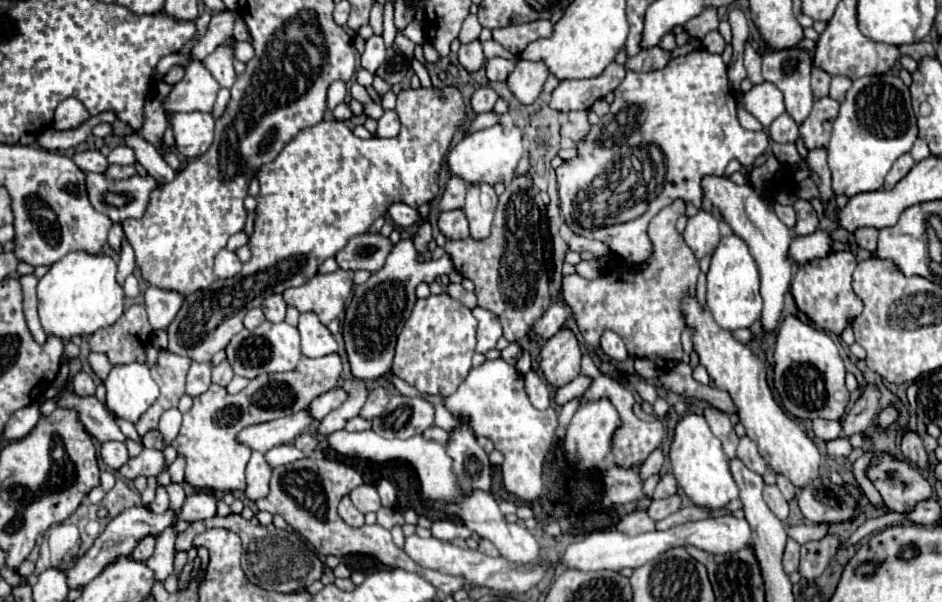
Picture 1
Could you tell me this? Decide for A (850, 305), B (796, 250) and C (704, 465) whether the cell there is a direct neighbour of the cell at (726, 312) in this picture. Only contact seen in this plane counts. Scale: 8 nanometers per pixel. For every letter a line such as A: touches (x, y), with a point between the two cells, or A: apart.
A: apart
B: apart
C: apart

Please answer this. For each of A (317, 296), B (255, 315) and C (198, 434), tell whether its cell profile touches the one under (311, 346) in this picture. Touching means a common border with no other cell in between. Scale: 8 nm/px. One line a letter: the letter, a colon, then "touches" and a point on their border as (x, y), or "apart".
A: touches (316, 315)
B: apart
C: touches (318, 357)

